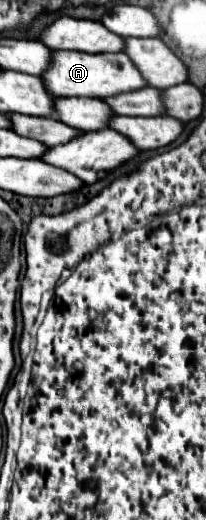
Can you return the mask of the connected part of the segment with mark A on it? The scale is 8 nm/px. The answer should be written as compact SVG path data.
M53 51L49 71L43 73L45 87L55 97L93 97L107 99L115 93L129 93L147 87L147 81L139 77L139 69L131 65L125 53L79 53L79 51Z

